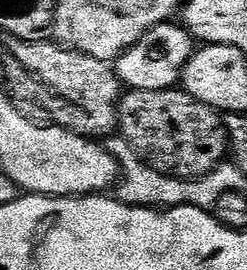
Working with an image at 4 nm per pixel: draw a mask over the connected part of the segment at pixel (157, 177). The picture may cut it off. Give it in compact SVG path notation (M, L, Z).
M120 136L110 137L104 143L104 147L106 152L116 160L119 171L119 177L115 183L115 197L118 202L128 206L152 206L154 208L194 206L200 210L212 211L215 200L219 200L219 196L223 196L223 192L231 188L228 165L225 164L216 166L209 174L201 178L175 178L149 165Z

